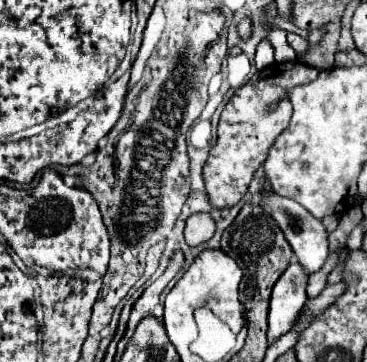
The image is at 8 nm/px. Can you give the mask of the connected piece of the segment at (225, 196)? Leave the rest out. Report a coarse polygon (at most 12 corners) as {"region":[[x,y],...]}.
{"region":[[303,62],[259,70],[225,104],[203,166],[217,208],[235,206],[287,128]]}

